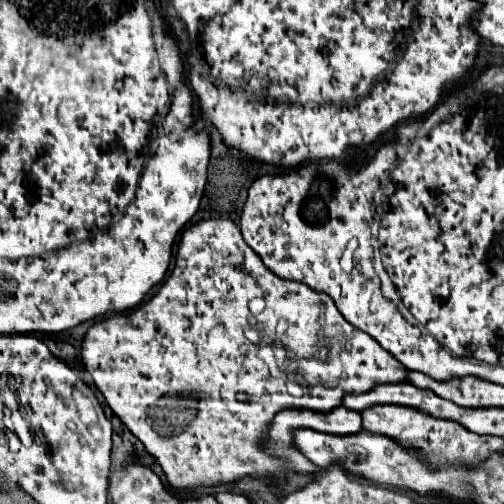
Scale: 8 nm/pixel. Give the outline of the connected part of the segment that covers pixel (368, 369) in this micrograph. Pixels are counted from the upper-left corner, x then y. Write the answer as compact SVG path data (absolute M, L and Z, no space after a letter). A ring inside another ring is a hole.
M208 219L208 221L200 221L200 223L196 223L194 227L186 229L186 231L182 233L182 239L180 239L180 245L178 245L174 271L172 271L172 275L164 281L164 285L160 287L160 291L158 291L148 303L140 305L138 311L128 311L128 313L112 315L112 317L108 317L108 319L104 319L104 321L94 323L84 336L84 343L82 343L82 361L84 361L84 367L90 371L90 375L92 375L92 379L94 379L94 385L96 385L98 391L104 395L106 403L110 405L110 409L112 409L112 411L120 417L120 421L144 443L146 451L158 459L158 463L162 465L162 469L164 469L164 473L166 473L166 477L168 477L168 485L170 485L174 491L194 489L194 487L200 487L200 485L230 483L230 481L238 481L238 479L242 479L242 477L246 477L246 475L250 475L250 477L262 477L262 475L268 475L268 473L286 471L288 467L286 467L282 461L272 459L272 457L266 457L266 455L258 449L258 445L260 445L262 439L264 439L264 427L272 421L272 417L274 417L280 409L298 407L298 409L312 409L312 411L332 411L334 407L340 405L340 401L342 401L342 397L344 397L346 393L362 393L362 391L372 389L372 387L378 385L378 383L400 383L400 381L406 381L406 377L404 377L406 369L404 369L386 349L382 349L378 341L372 341L372 337L360 333L360 329L354 329L354 325L350 325L350 323L340 315L340 311L336 309L336 305L332 305L332 299L330 299L330 297L324 297L324 293L312 293L312 289L308 289L306 285L296 285L294 281L284 281L284 279L280 279L278 275L274 275L274 273L262 263L262 259L246 245L246 241L242 239L242 233L240 233L238 225L232 223L230 219ZM256 297L262 297L262 299L266 301L266 309L264 309L259 316L255 316L255 319L254 316L251 315L248 304L252 299L256 299ZM280 319L287 320L289 327L291 327L291 335L289 335L289 328L288 332L286 331L282 336L277 335L276 325L278 325ZM298 332L316 332L316 339L322 335L322 337L320 337L320 343L322 343L322 347L324 347L324 353L322 353L324 359L314 361L314 363L312 363L310 359L304 359L304 357L302 357L302 359L290 359L290 361L294 363L294 371L292 371L290 379L284 379L284 373L275 372L275 367L272 367L272 352L275 351L275 346L277 346L275 339L290 339L291 337L291 339L295 339L296 333L297 336L299 335ZM162 395L192 395L192 397L198 397L198 399L220 399L220 401L224 401L224 407L216 411L216 423L212 425L212 429L210 429L210 425L206 425L206 423L204 423L204 425L202 425L202 423L200 423L200 425L196 425L196 423L192 425L192 423L190 423L190 425L184 429L182 437L162 437L162 435L158 435L158 433L152 429L152 425L148 423L148 415L146 415L146 409L148 409L150 405L154 405L154 401L158 401Z

